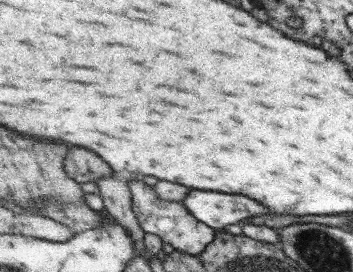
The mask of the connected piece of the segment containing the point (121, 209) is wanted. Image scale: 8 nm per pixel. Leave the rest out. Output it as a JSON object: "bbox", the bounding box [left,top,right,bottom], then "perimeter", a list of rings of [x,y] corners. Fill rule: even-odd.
{"bbox":[97,175,147,255],"perimeter":[[[111,175],[111,177],[97,181],[97,187],[111,219],[121,223],[126,227],[126,230],[130,231],[130,236],[134,238],[134,249],[137,255],[146,252],[145,237],[147,232],[133,212],[133,204],[131,204],[133,200],[131,200],[131,190],[127,180],[115,180]]]}

